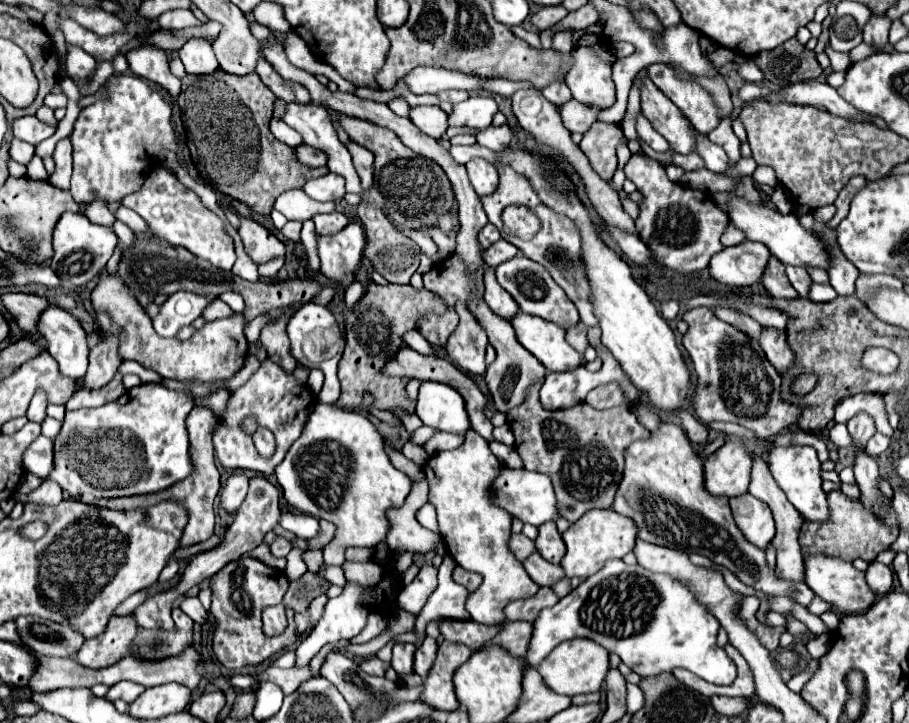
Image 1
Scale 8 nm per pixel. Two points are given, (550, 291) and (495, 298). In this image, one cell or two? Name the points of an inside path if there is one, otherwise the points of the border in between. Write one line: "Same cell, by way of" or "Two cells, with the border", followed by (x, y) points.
Two cells, with the border (494, 269), (498, 284), (500, 284), (502, 288), (505, 288), (512, 295), (512, 298), (517, 302), (517, 307), (520, 307), (520, 311)

